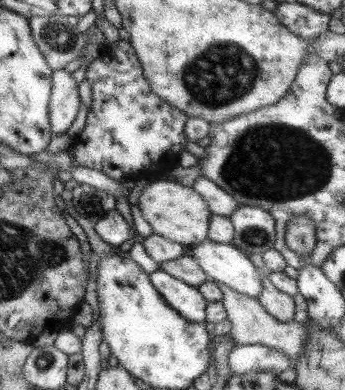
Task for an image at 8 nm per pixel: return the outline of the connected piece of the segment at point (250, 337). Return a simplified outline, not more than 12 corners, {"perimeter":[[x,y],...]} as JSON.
{"perimeter":[[213,283],[239,345],[299,357],[306,325],[281,323],[255,298]]}

